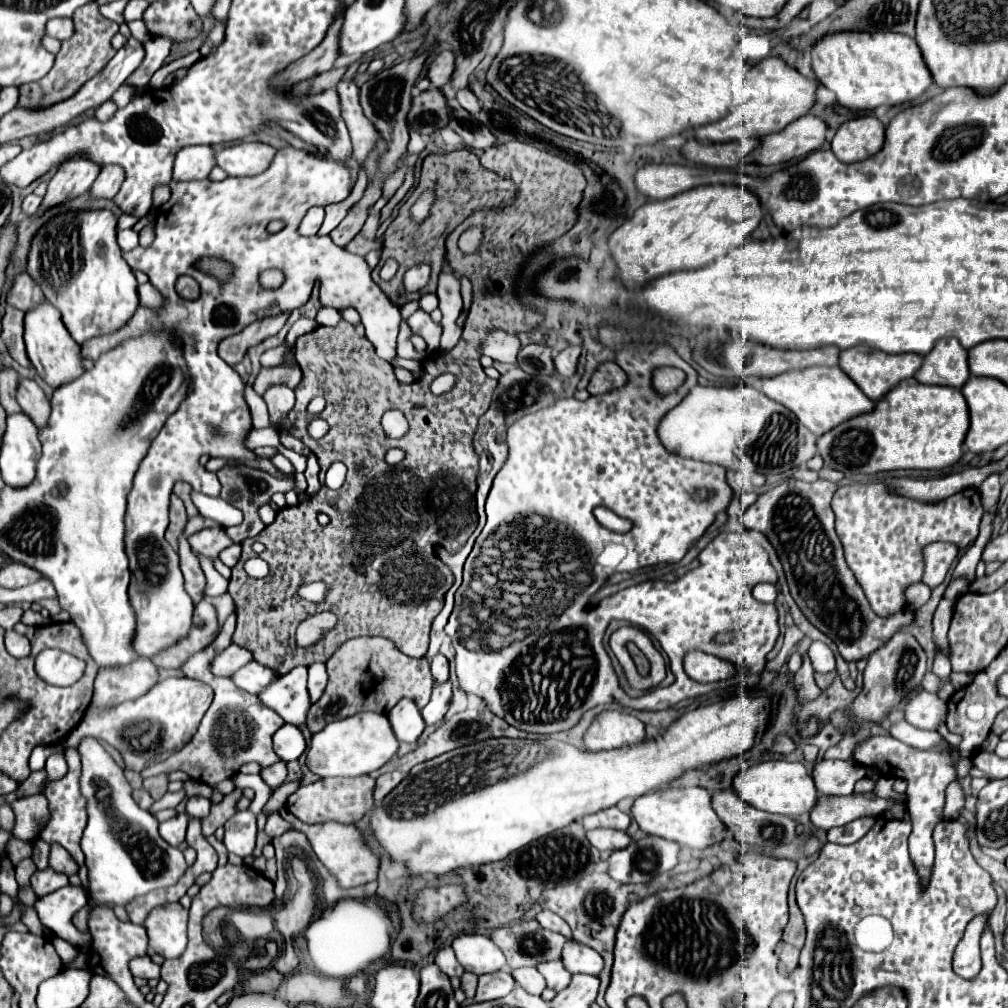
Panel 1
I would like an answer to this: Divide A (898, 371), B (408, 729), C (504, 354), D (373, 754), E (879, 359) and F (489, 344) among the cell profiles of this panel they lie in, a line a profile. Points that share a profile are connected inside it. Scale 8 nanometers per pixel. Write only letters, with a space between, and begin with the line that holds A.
A E
B
C F
D

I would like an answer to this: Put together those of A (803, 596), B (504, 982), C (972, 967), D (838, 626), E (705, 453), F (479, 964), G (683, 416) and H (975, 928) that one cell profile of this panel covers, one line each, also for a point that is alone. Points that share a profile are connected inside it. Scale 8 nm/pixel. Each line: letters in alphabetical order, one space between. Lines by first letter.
A D
B
C H
E G
F

